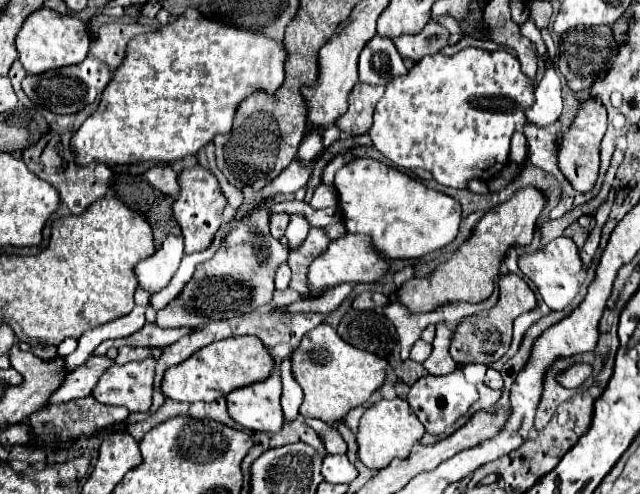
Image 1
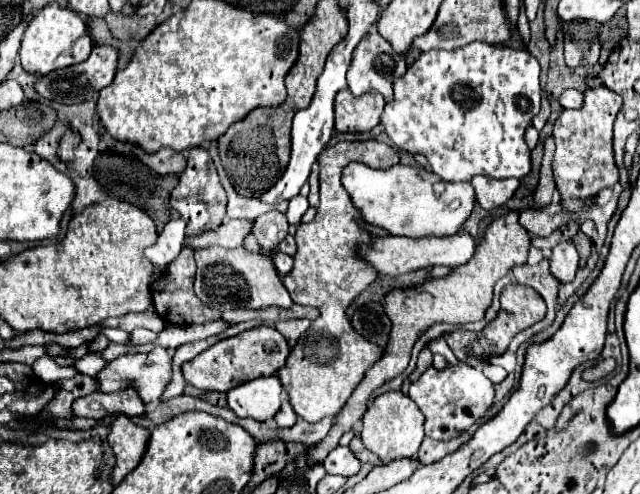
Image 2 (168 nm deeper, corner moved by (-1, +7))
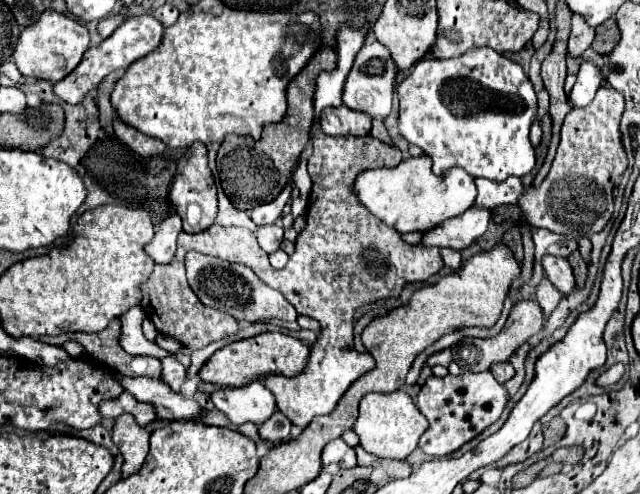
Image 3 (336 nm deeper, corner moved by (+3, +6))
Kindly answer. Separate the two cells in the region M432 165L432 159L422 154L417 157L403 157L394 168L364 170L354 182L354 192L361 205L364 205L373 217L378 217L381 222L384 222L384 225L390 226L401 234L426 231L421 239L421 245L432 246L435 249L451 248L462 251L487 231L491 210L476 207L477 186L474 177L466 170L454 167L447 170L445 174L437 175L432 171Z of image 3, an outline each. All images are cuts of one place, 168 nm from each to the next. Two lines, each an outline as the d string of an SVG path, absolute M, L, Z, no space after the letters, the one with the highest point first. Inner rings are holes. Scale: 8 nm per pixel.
M422 154L417 157L403 157L398 166L394 168L364 170L354 182L354 192L361 205L364 205L373 217L378 217L384 225L390 226L401 234L435 229L435 226L439 226L441 222L459 216L466 212L468 207L475 205L478 191L474 177L470 176L466 170L454 167L447 170L445 174L437 175L432 171L432 165L432 159Z
M473 205L459 216L448 218L435 229L426 231L421 245L462 251L483 236L490 220L491 210Z

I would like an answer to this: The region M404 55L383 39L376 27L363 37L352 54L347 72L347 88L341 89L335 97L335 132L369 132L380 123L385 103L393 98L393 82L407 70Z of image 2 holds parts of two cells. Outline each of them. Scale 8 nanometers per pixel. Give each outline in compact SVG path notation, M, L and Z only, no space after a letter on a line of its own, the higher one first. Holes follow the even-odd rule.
M376 27L371 28L371 32L363 37L352 54L347 72L347 88L350 89L353 96L363 96L363 93L375 91L379 92L386 102L391 101L394 80L403 76L407 70L404 59L404 55L395 51L392 45L383 39Z
M349 88L341 89L335 97L335 132L369 132L380 123L387 103L379 92L353 96Z

